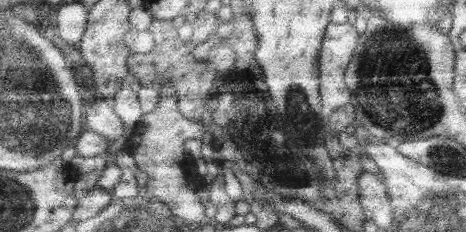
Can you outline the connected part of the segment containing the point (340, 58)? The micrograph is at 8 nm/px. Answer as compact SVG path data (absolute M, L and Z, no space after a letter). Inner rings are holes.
M328 25L326 35L322 37L320 51L318 51L318 85L320 85L320 105L328 105L332 111L344 107L350 103L350 91L344 85L344 71L348 67L348 61L354 55L358 43L358 31L352 29L352 25Z

